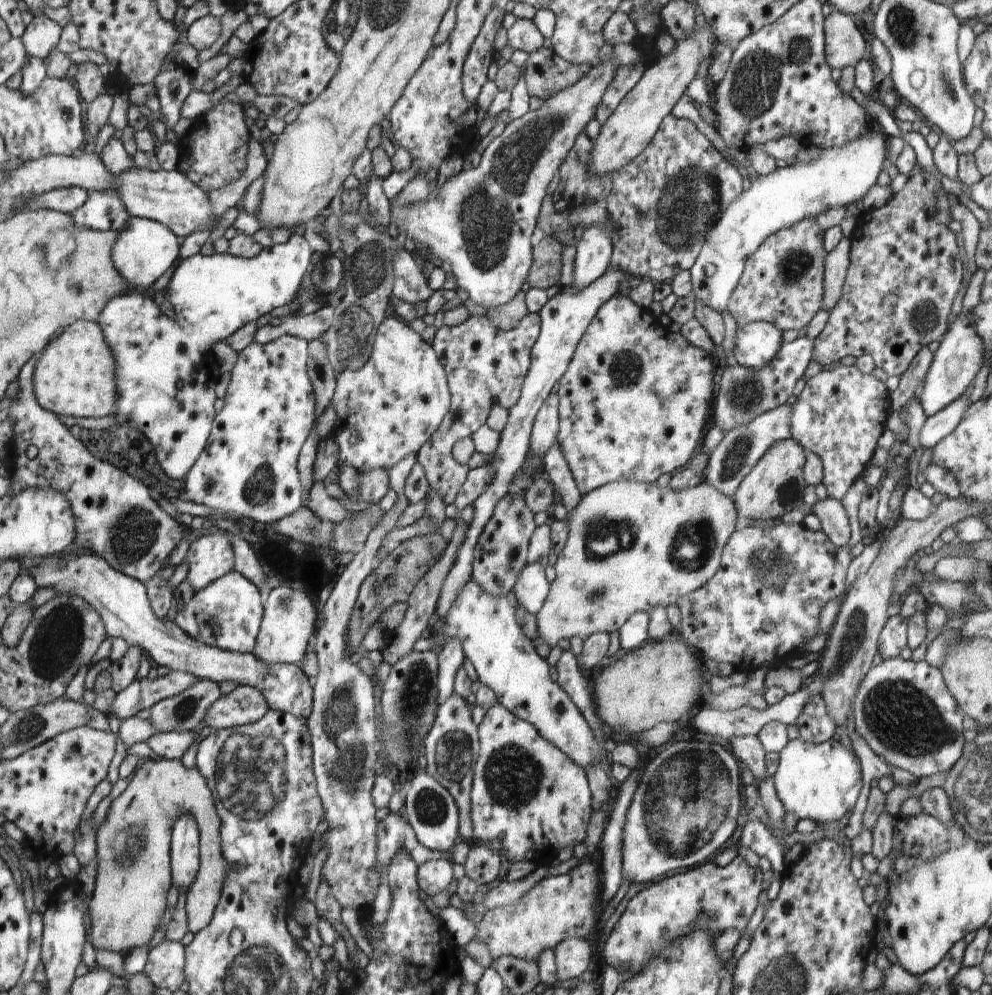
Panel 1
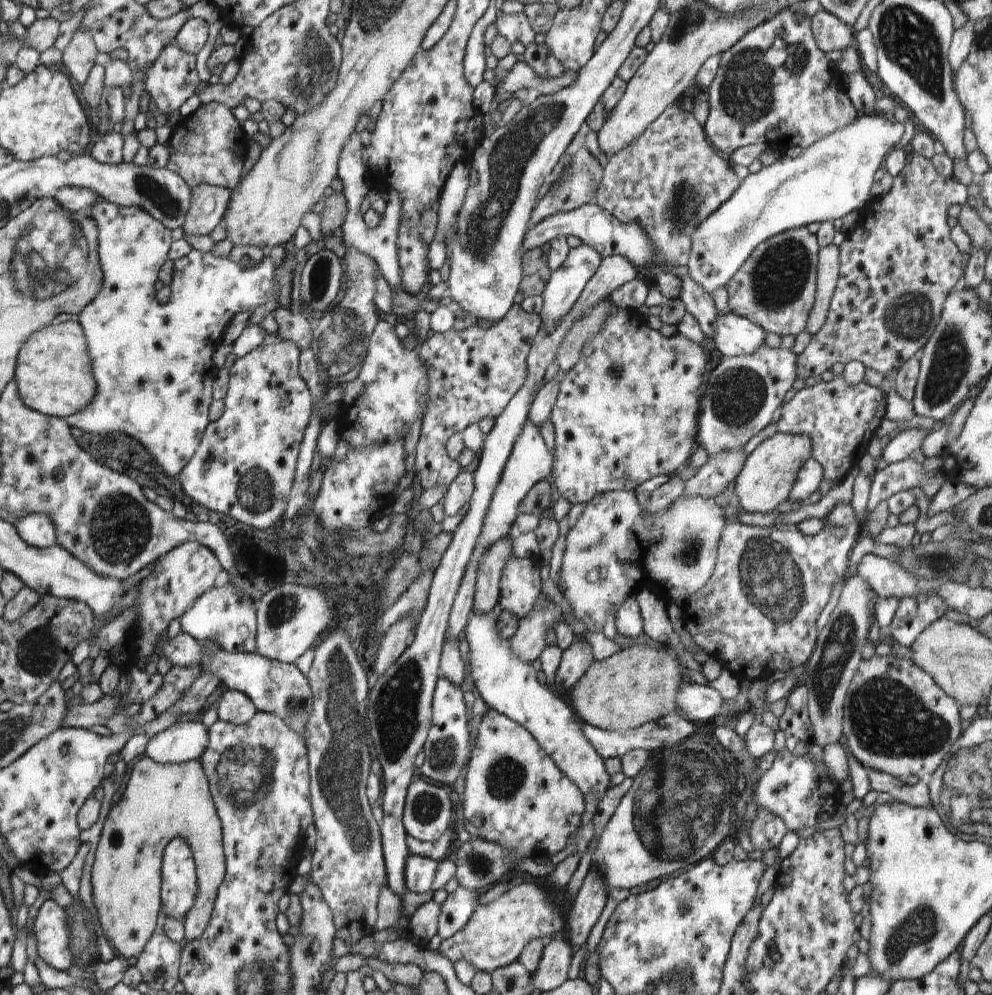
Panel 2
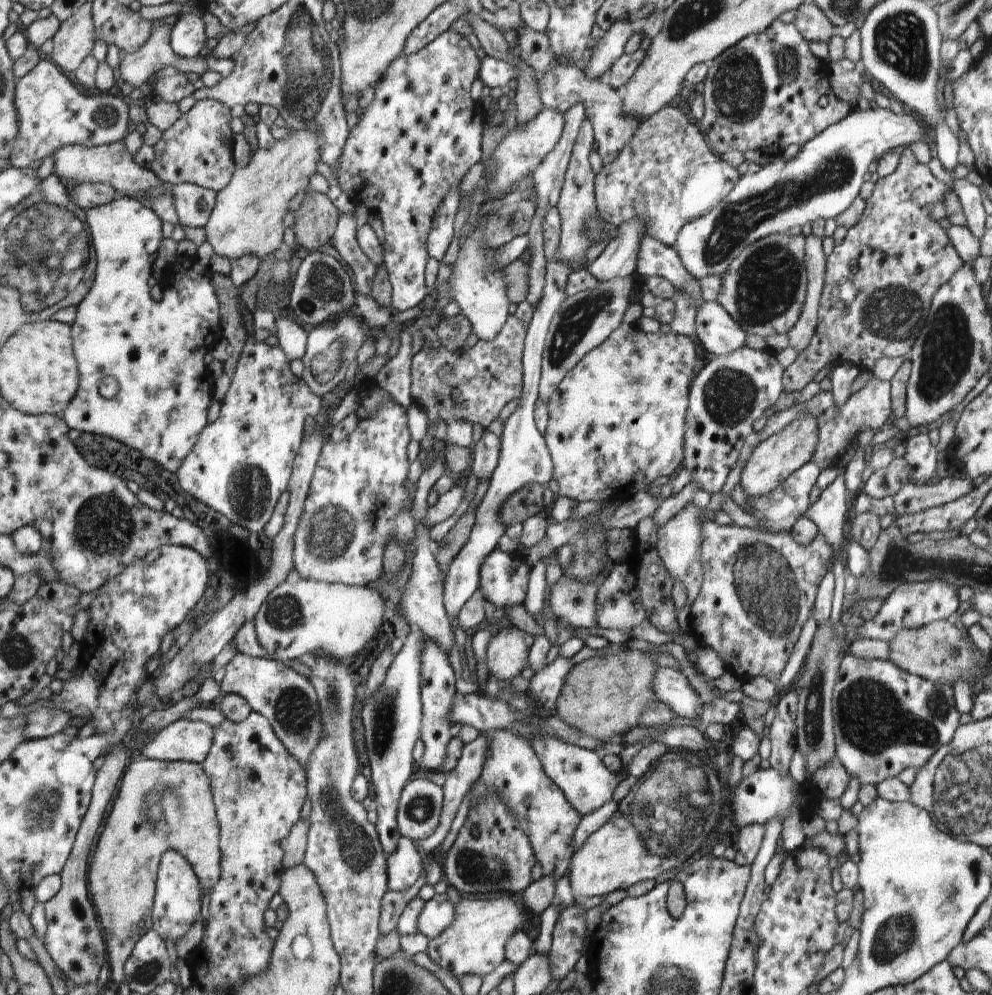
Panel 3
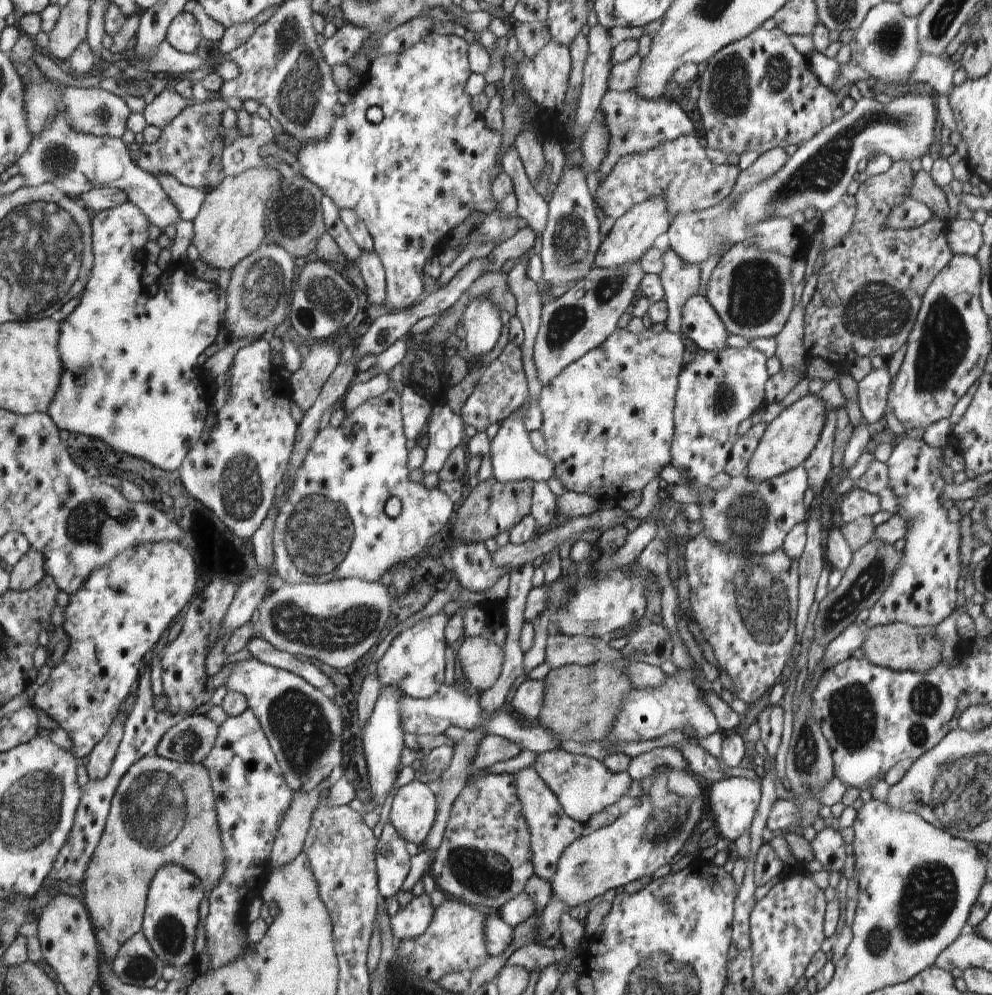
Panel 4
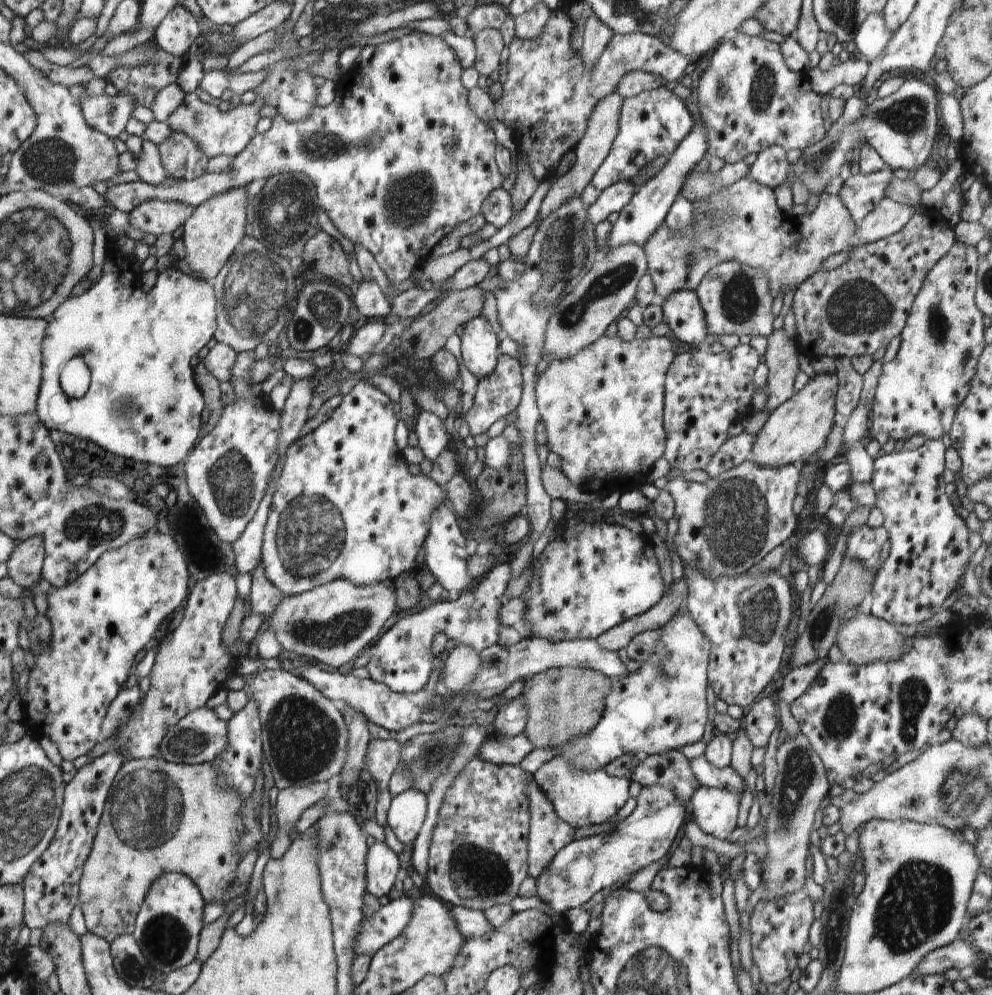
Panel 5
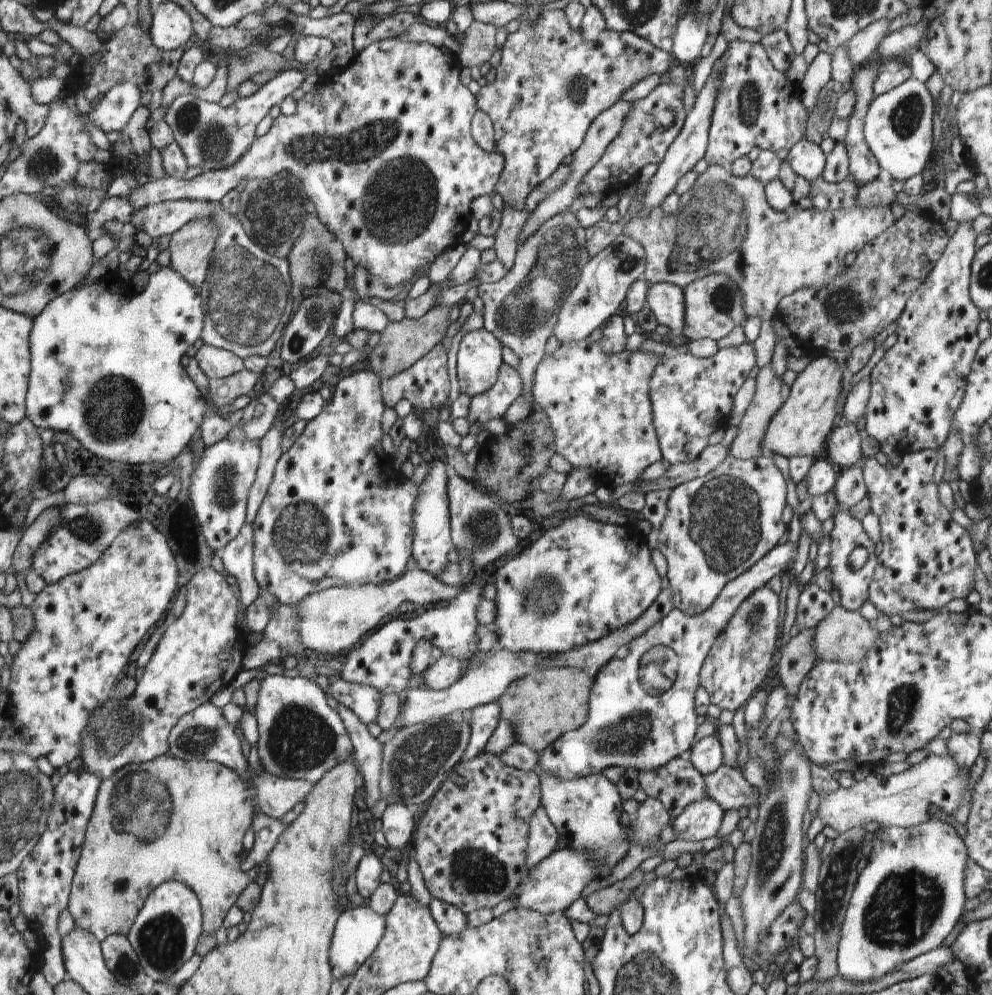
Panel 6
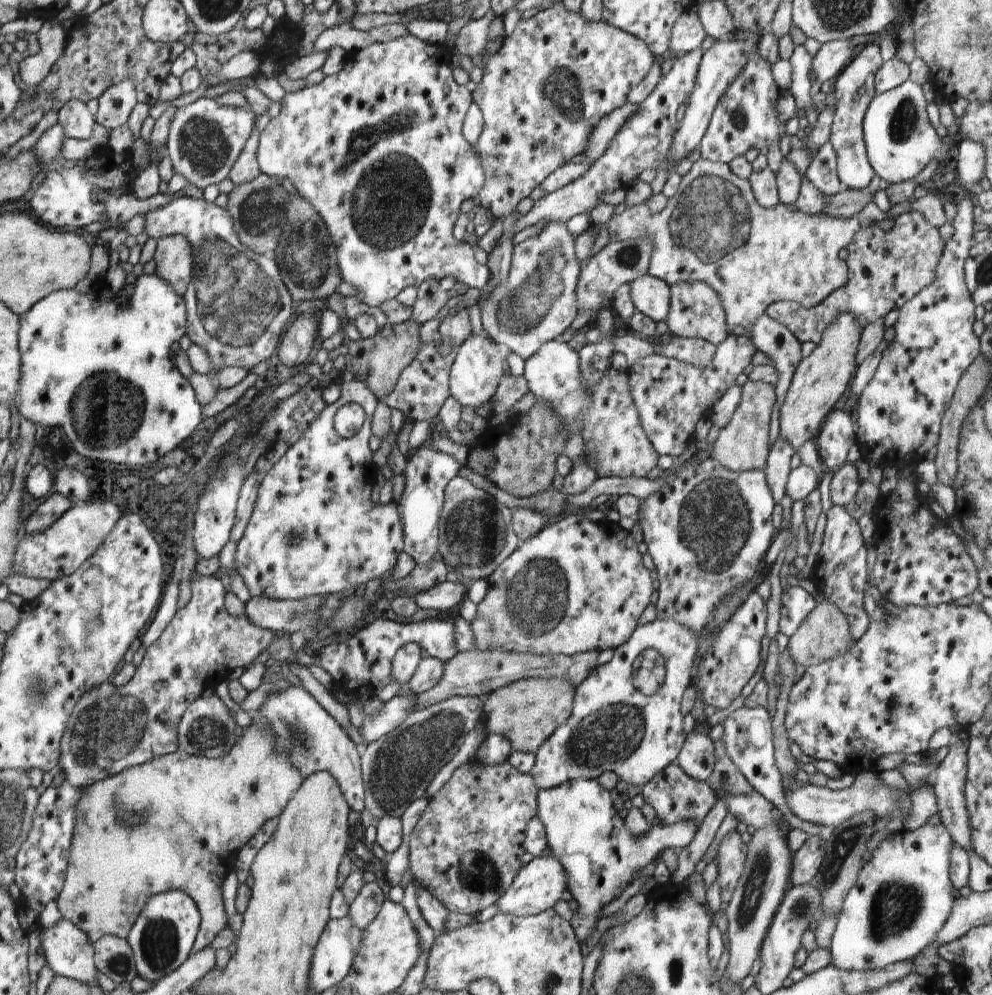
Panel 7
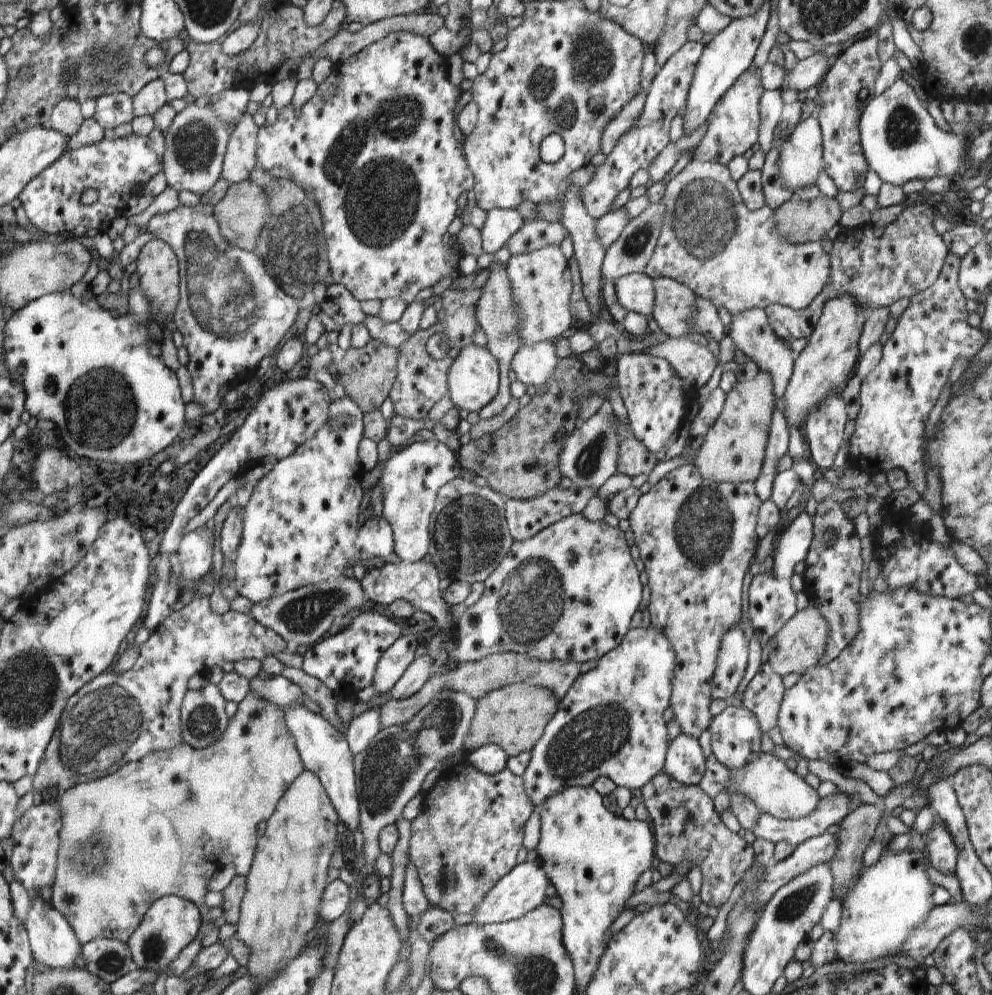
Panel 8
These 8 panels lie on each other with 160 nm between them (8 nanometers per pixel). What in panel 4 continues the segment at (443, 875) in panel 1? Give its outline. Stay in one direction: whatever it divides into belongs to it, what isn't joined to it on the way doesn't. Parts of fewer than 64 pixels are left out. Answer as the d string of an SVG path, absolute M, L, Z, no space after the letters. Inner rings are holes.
M391 823L382 828L380 839L377 845L377 874L381 894L388 899L398 894L408 878L411 856L406 850L406 840Z

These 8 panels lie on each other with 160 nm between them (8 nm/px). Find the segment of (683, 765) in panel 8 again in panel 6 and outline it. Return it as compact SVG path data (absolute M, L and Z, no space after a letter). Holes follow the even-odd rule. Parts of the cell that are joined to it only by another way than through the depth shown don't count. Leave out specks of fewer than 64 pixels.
M716 734L695 741L690 749L689 761L706 776L723 765L723 750Z

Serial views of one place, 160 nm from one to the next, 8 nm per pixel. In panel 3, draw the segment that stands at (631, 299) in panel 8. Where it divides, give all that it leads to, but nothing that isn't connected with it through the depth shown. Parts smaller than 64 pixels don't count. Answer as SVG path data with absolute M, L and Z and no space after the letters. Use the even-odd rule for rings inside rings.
M704 301L704 306L697 308L694 325L695 336L704 349L716 356L732 354L746 346L746 330L718 302Z

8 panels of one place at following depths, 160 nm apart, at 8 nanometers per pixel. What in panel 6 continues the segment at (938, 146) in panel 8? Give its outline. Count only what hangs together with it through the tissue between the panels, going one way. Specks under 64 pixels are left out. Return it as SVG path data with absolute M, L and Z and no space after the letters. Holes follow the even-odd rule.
M914 77L877 96L870 103L865 116L867 145L888 180L904 182L924 170L934 148L932 118L934 118L934 100L926 84Z

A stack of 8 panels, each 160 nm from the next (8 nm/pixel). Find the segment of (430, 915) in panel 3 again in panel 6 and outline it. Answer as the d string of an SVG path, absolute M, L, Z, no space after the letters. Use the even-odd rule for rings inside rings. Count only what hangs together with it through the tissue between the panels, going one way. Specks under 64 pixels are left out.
M366 904L360 907L352 907L343 912L340 920L336 924L330 946L329 958L333 968L333 978L339 979L353 975L358 970L358 967L366 960L366 957L374 952L384 931L385 916L376 914Z

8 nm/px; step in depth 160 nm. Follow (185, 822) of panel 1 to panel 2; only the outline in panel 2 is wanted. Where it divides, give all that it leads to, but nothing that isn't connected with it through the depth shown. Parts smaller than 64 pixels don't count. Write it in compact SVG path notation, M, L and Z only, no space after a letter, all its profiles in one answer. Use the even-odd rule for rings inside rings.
M180 837L173 838L165 852L162 869L162 906L166 918L176 920L188 916L196 896L196 862L189 844Z

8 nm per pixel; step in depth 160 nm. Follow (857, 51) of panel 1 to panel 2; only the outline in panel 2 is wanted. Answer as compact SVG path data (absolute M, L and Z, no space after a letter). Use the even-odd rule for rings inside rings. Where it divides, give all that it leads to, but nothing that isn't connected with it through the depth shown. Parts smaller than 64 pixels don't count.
M820 8L809 19L816 46L822 52L843 51L849 45L849 42L854 39L855 35L852 33L852 28L827 10Z

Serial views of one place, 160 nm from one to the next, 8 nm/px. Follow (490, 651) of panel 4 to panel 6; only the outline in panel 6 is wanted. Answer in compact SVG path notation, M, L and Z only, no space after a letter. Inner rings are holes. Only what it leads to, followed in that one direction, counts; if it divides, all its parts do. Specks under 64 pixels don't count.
M442 655L423 672L422 680L429 689L439 691L453 685L461 676L464 662L456 657Z

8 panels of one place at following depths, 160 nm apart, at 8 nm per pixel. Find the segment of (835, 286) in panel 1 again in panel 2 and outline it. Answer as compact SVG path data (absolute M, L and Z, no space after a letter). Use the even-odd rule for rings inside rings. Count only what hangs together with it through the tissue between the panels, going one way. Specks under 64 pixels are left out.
M834 243L818 251L815 301L805 331L812 337L824 326L839 277L839 250Z

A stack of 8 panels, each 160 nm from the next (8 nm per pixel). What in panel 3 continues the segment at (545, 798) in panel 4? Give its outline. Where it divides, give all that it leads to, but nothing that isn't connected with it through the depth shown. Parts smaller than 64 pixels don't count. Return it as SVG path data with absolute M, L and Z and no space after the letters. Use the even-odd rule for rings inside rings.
M508 728L480 732L479 735L488 740L488 758L481 779L470 790L472 794L470 810L478 806L478 801L486 790L498 790L504 804L510 808L510 814L517 819L520 828L529 839L535 860L542 865L543 876L552 876L558 881L567 874L571 859L576 852L572 846L573 833L580 823L582 814L578 814L578 810L566 800L562 788L546 776L542 762L532 749L531 740L518 736Z

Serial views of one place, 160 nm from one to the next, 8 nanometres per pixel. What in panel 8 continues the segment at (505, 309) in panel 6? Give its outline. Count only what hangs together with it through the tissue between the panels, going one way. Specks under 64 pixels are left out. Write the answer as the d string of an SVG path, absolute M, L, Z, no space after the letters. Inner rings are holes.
M551 244L534 252L512 255L505 267L521 316L519 335L522 345L555 339L574 324L569 309L573 289L571 271L560 245Z

